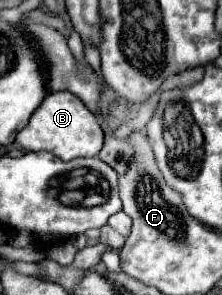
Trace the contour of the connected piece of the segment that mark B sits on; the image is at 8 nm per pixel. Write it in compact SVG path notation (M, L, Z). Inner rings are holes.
M50 92L40 108L32 114L28 126L18 134L16 142L24 150L46 150L60 160L74 160L80 156L98 156L104 142L104 132L96 116L84 106L80 98L70 92Z

